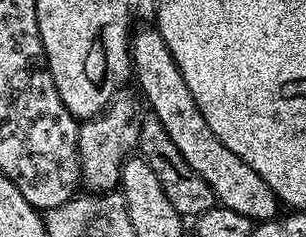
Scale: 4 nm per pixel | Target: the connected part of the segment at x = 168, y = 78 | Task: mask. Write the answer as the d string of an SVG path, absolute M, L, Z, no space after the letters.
M142 25L131 34L130 57L132 75L136 83L138 79L137 90L145 106L154 110L151 111L153 118L158 119L160 125L164 125L164 133L172 137L172 145L180 149L184 161L188 161L188 165L192 165L192 169L196 169L196 173L200 173L200 177L208 181L215 200L221 206L236 209L236 213L244 213L244 217L255 221L275 218L280 211L278 196L262 180L260 173L256 173L256 169L240 161L240 157L236 157L236 153L232 153L232 149L225 147L216 137L216 133L208 129L208 121L204 121L204 113L200 113L196 97L192 97L192 89L188 89L157 26Z

